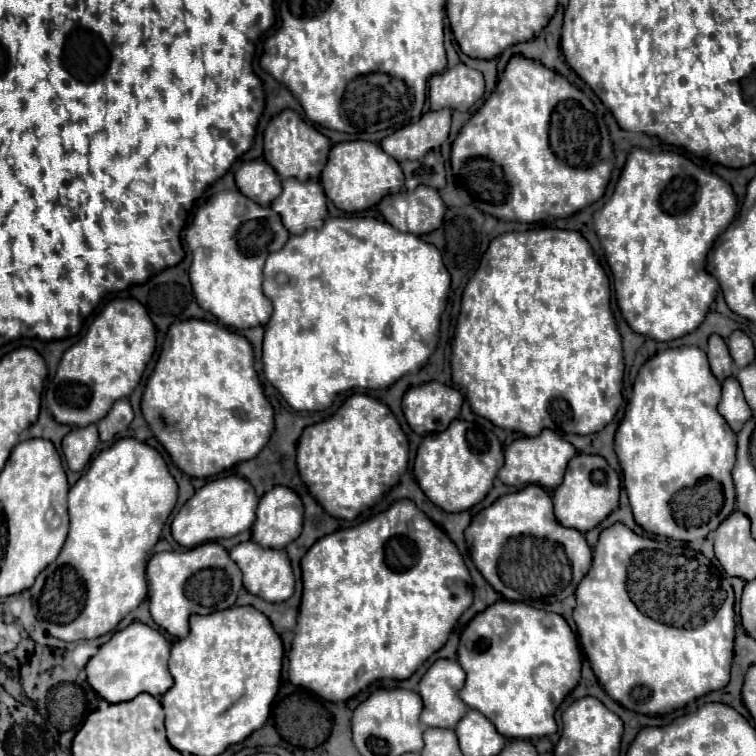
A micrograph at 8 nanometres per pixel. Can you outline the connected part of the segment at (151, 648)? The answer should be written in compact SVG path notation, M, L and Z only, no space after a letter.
M131 622L121 632L115 632L113 638L105 642L99 652L87 662L87 682L107 702L133 700L143 692L151 696L163 696L173 686L173 678L167 670L169 648L169 642L159 630L141 622Z

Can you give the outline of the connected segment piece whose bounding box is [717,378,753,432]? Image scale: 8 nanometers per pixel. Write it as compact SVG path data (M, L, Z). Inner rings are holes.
M727 378L723 382L723 396L717 410L729 422L733 432L739 432L743 424L751 418L753 412L749 404L745 404L745 396L741 392L741 384L737 384L737 378Z

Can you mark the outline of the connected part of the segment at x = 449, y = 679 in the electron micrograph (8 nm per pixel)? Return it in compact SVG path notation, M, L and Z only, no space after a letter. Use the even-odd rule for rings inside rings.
M441 658L427 668L417 688L423 698L421 722L425 726L455 728L457 720L467 712L465 702L459 698L463 682L465 672L455 660Z

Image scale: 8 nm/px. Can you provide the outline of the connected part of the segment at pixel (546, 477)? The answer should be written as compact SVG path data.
M545 428L539 436L533 436L533 438L525 436L525 438L513 440L505 448L505 464L497 476L501 478L501 482L515 486L515 488L521 488L527 484L537 484L547 490L553 490L553 488L557 488L557 484L561 484L561 476L565 474L565 468L575 454L577 454L577 450L571 442L567 442L561 434Z

